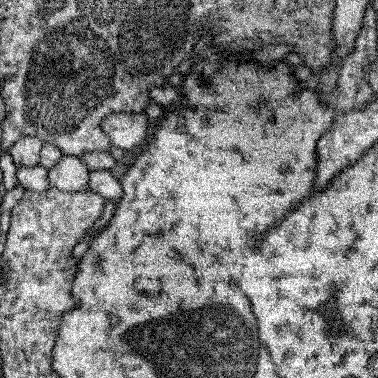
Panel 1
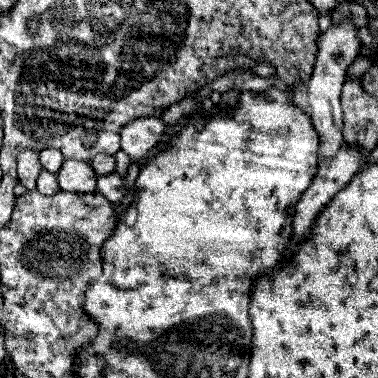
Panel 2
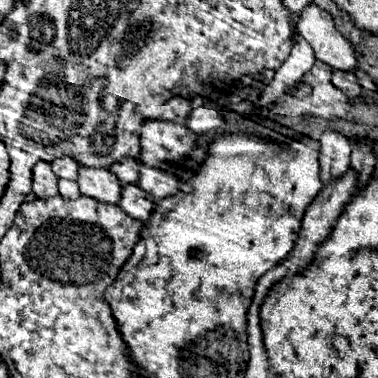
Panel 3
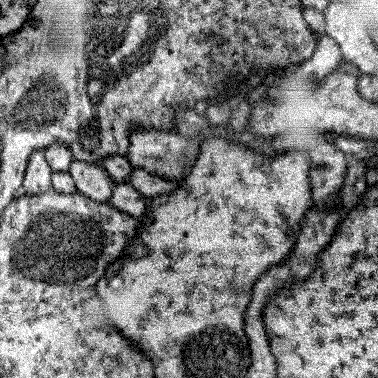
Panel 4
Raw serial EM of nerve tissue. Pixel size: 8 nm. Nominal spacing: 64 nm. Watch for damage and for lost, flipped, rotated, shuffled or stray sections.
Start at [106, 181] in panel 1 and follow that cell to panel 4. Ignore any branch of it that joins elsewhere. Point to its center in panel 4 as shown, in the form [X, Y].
[128, 199]

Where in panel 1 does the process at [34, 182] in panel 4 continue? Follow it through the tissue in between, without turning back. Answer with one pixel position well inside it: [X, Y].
[26, 153]

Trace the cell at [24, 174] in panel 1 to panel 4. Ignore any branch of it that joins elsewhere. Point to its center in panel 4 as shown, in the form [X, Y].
[63, 183]

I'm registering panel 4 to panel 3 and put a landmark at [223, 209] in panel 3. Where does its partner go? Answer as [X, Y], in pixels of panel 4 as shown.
[208, 211]

